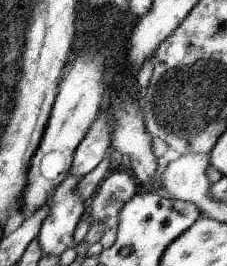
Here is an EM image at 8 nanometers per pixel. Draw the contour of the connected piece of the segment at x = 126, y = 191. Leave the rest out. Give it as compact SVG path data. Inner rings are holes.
M118 169L110 172L99 184L92 196L93 221L102 221L105 231L99 240L104 249L110 248L117 239L118 215L122 207L136 194L138 182L130 171Z

